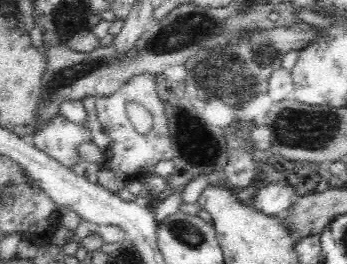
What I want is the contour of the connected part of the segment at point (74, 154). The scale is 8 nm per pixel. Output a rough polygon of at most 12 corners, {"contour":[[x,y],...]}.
{"contour":[[60,114],[32,144],[72,169],[93,135],[86,123]]}

